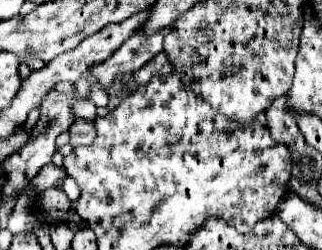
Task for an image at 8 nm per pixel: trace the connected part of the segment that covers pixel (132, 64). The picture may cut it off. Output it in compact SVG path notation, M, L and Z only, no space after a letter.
M167 29L155 33L153 37L143 37L139 33L131 35L107 61L95 65L91 69L91 75L95 75L99 79L99 83L103 85L103 89L107 89L115 77L123 71L137 71L141 69L149 59L153 59L157 53L163 51L163 37L165 37Z

